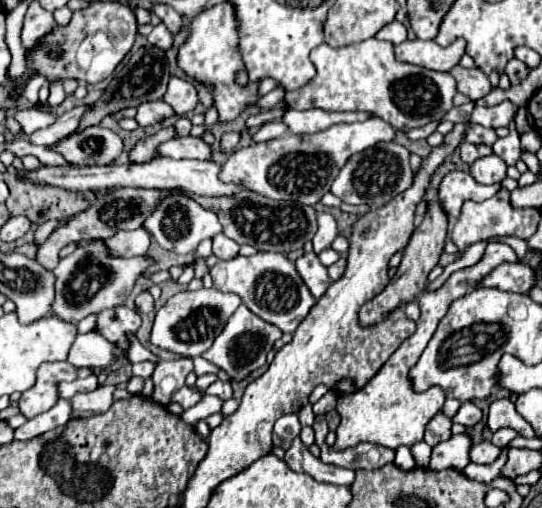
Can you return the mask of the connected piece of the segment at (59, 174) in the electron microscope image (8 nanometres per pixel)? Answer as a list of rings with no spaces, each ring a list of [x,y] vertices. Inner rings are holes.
[[[157,157],[149,163],[127,163],[127,165],[93,165],[93,167],[41,167],[37,171],[29,171],[29,179],[37,179],[41,183],[53,185],[65,191],[91,191],[91,189],[107,189],[107,187],[141,187],[141,189],[183,189],[187,193],[203,195],[203,197],[225,197],[231,193],[239,193],[241,185],[227,185],[219,179],[221,167],[213,161],[175,161],[171,157]]]

